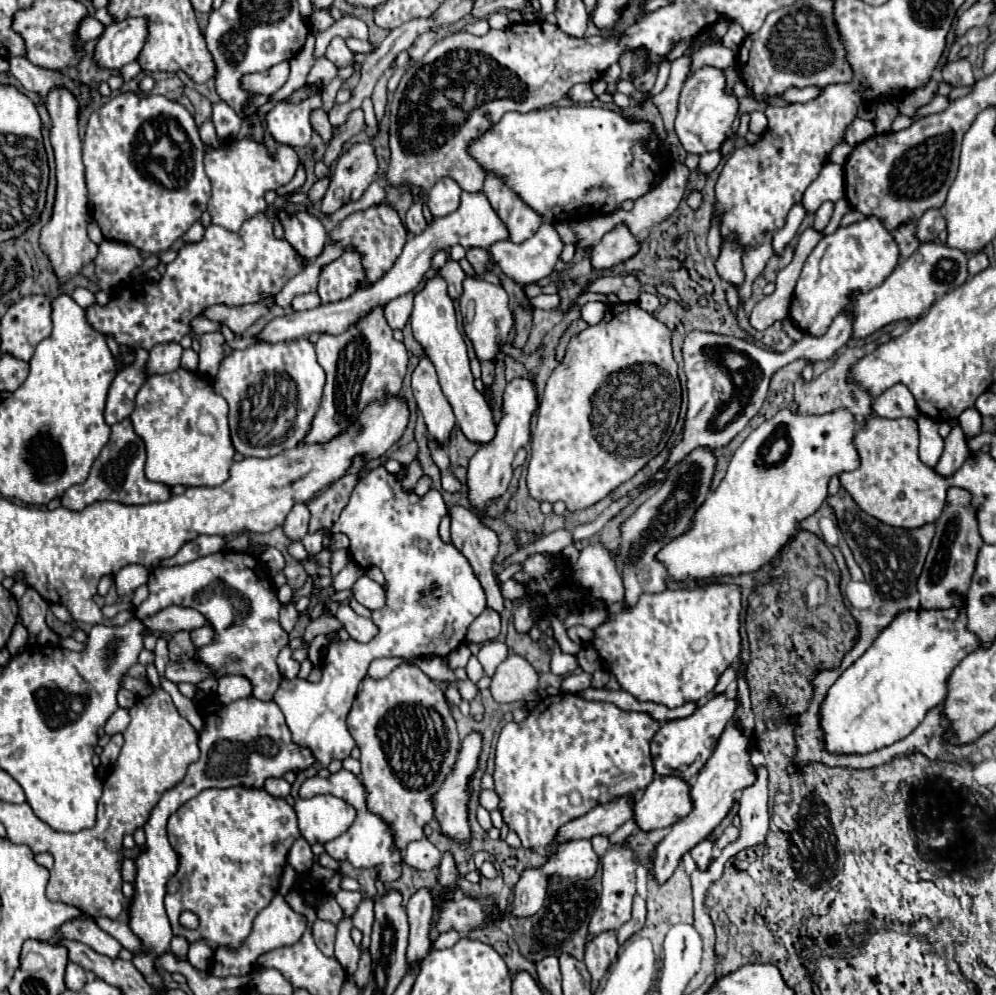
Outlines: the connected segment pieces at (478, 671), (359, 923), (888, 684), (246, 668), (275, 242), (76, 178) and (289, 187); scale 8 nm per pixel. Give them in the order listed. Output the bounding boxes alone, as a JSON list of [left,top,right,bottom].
[[465,656,483,682],[351,900,373,948],[821,602,979,754],[135,552,289,700],[85,212,307,352],[41,90,97,278],[277,166,305,196]]

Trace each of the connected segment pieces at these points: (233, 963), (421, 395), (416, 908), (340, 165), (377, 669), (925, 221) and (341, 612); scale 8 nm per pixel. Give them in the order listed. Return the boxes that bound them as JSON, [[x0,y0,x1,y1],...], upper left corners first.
[[209,894,307,976],[411,356,455,444],[405,888,435,962],[321,142,377,212],[367,658,413,678],[917,208,945,242],[335,604,377,642]]

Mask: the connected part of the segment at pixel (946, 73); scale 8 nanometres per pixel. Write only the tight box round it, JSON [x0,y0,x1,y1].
[943,60,975,88]

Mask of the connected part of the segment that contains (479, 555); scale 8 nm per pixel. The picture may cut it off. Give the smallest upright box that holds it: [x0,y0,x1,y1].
[447,504,503,612]

